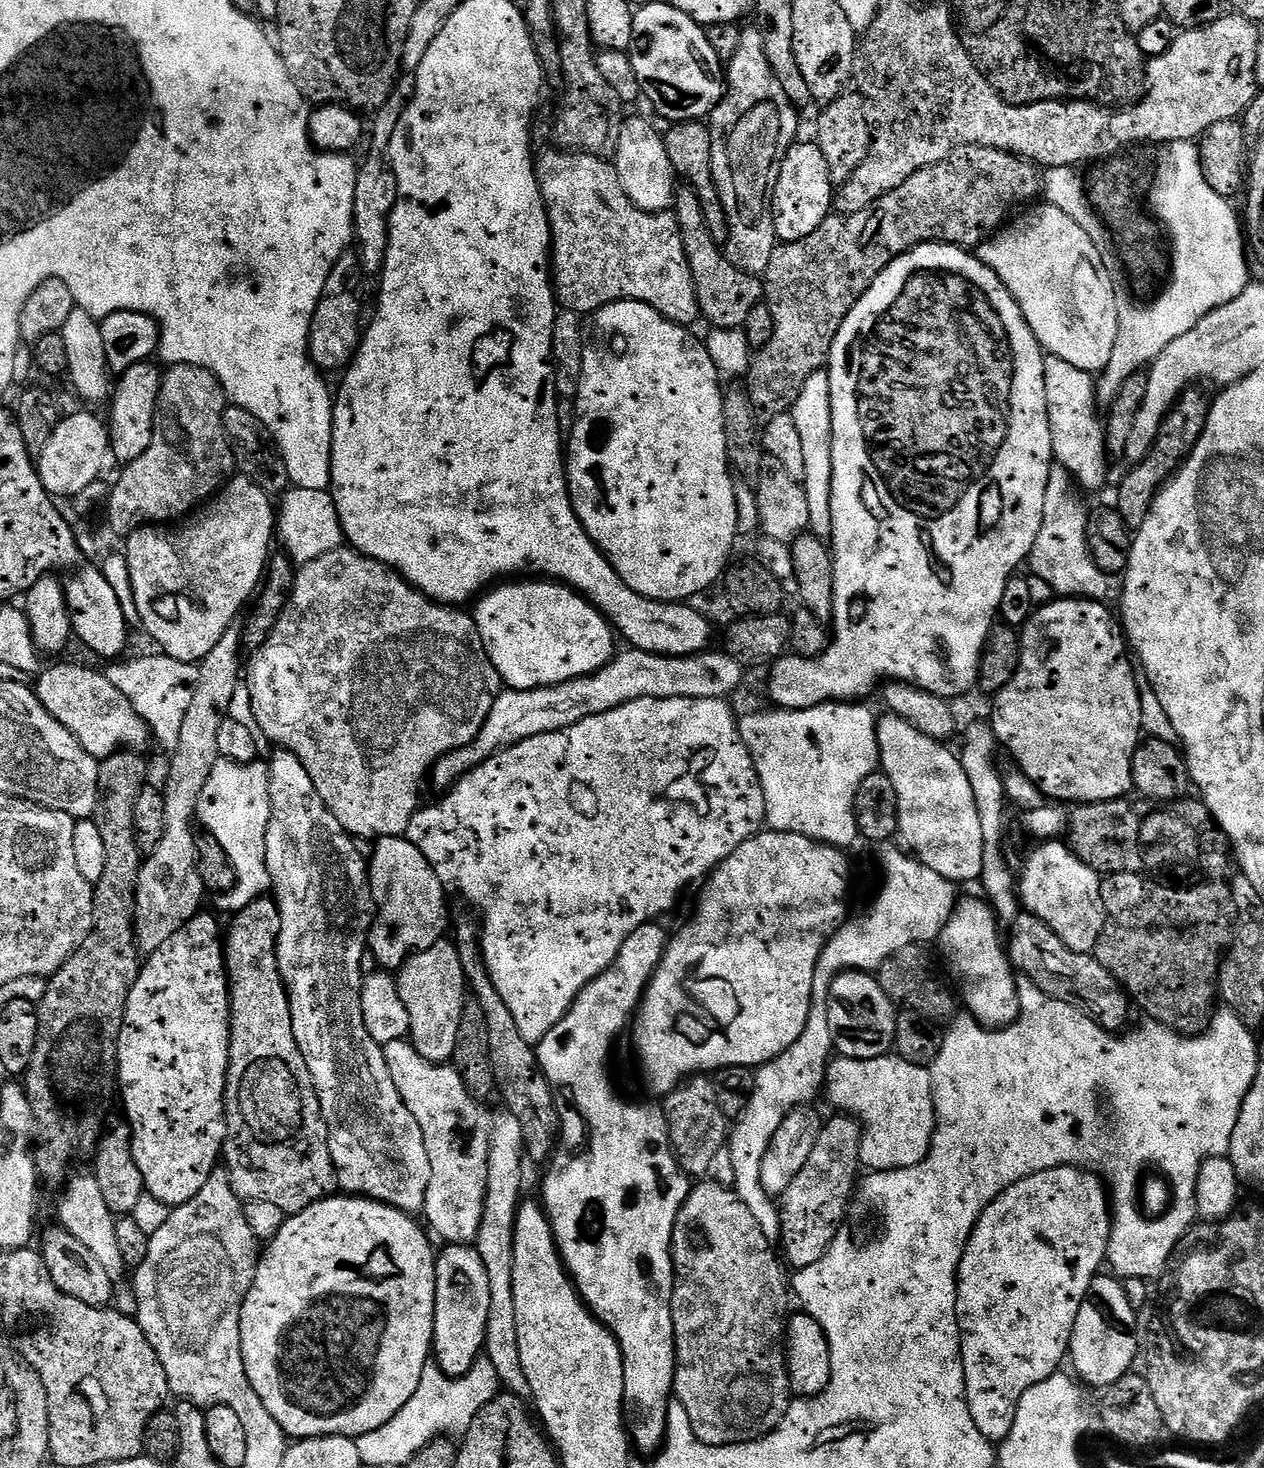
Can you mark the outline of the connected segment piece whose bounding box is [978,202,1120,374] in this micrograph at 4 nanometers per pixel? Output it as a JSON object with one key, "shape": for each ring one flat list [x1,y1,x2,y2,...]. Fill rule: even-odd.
{"shape":[[1047,202,1032,207,1020,214,1025,216,1017,215,1011,222,1005,223,995,236,987,237,980,245,978,255,986,266,994,270,994,274,998,274,998,278,1002,278,1006,290,1014,294,1030,330,1034,330,1034,338,1038,338,1047,355,1057,356,1078,370,1099,373,1107,356,1114,350,1114,338,1118,338,1120,329,1120,300,1112,285,1113,273,1108,272,1104,265,1105,253,1101,245,1094,243,1090,234,1086,234,1074,218,1062,214,1062,210]]}

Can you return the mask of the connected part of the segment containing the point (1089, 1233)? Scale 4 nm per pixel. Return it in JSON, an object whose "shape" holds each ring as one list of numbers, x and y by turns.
{"shape":[[1051,1168,1038,1174,1030,1174,1030,1178,1022,1178,1022,1182,1014,1182,978,1218,974,1230,968,1236,968,1245,964,1248,960,1268,956,1271,956,1325,960,1328,960,1353,966,1374,966,1398,970,1406,970,1418,974,1418,974,1426,982,1433,982,1438,993,1442,1002,1442,1014,1426,1014,1418,1018,1410,1018,1402,1022,1402,1022,1394,1030,1390,1030,1386,1038,1386,1038,1382,1046,1382,1046,1378,1057,1375,1061,1371,1060,1363,1065,1363,1071,1346,1071,1335,1078,1312,1082,1309,1083,1299,1090,1290,1091,1282,1105,1267,1108,1254,1108,1240,1112,1237,1112,1214,1110,1211,1110,1193,1101,1177,1095,1172,1082,1168]]}

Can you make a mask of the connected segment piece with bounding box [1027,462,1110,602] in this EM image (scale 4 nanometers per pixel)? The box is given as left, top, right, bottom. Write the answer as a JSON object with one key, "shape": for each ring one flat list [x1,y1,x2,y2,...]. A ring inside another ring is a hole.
{"shape":[[1053,463,1050,478,1046,486,1046,506,1044,507,1044,521,1042,530,1034,542,1032,552,1027,558,1027,563,1032,564,1031,575,1042,578,1052,588,1053,593,1060,598,1083,598,1086,600,1107,601,1108,582,1110,576,1099,569,1091,550,1088,548,1087,521,1089,509,1084,509,1084,504,1072,493,1074,477,1059,463]]}

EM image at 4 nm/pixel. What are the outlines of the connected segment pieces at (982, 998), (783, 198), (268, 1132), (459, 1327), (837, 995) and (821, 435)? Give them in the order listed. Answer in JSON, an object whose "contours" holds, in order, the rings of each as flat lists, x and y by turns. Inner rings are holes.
{"contours":[[[968,898,966,900,961,899,957,903,955,910,949,916,947,923,944,925,943,930,939,934,938,944,941,944,943,950,946,952,946,956,952,966,952,970,958,978,958,982,961,986,960,990,962,992,962,994,960,993,960,996,961,996,963,1005,965,1002,967,1006,967,1008,965,1009,969,1012,969,1015,972,1015,973,1017,975,1017,975,1019,979,1021,979,1023,983,1025,985,1028,989,1030,999,1030,999,1029,1008,1027,1009,1025,1013,1023,1013,1021,1017,1019,1017,1017,1020,1016,1020,999,1018,998,1018,994,1017,994,1017,986,1016,986,1017,979,1014,973,1014,969,1011,965,1011,961,1007,957,1007,953,1005,952,1001,937,1000,937,1000,940,998,938,997,927,999,927,999,925,996,919,996,915,994,911,992,911,991,907,983,899,980,899,980,900,976,900,974,898]],[[797,142,789,148,771,193,777,241,785,244,798,242,822,226,834,208,834,185,818,143]],[[261,898,250,902,241,912,231,917,232,929,227,929,224,945,224,964,228,968,228,982,232,997,232,1045,228,1055,228,1087,224,1089,224,1111,226,1113,226,1135,224,1138,224,1151,222,1164,230,1178,230,1186,234,1194,242,1202,253,1200,254,1202,271,1202,278,1206,285,1214,301,1212,319,1200,327,1200,337,1191,336,1167,330,1158,330,1146,328,1145,328,1127,324,1121,324,1115,318,1102,318,1094,314,1082,310,1078,310,1070,306,1066,306,1058,302,1058,302,1050,298,1050,298,1042,294,1038,294,1026,291,1024,290,1002,288,991,284,985,284,979,278,966,276,957,276,943,280,933,280,905,272,898]],[[449,1244,436,1258,436,1301,434,1302,434,1334,432,1335,432,1350,434,1361,441,1370,450,1377,465,1376,474,1366,484,1352,484,1339,486,1338,486,1322,490,1314,490,1278,486,1278,486,1266,482,1266,482,1258,476,1253,475,1247,467,1244]],[[849,970,841,972,832,980,832,985,828,991,828,1021,830,1022,832,1046,839,1055,859,1060,889,1055,896,1043,897,1015,897,1005,893,1004,892,999,886,994,886,990,882,990,880,981,875,975]],[[827,371,815,372,806,378,798,402,791,408,794,422,798,422,798,434,802,438,802,451,806,461,806,478,802,481,806,490,806,502,810,502,811,535,827,541,832,534,832,411,830,410,830,382]]]}

